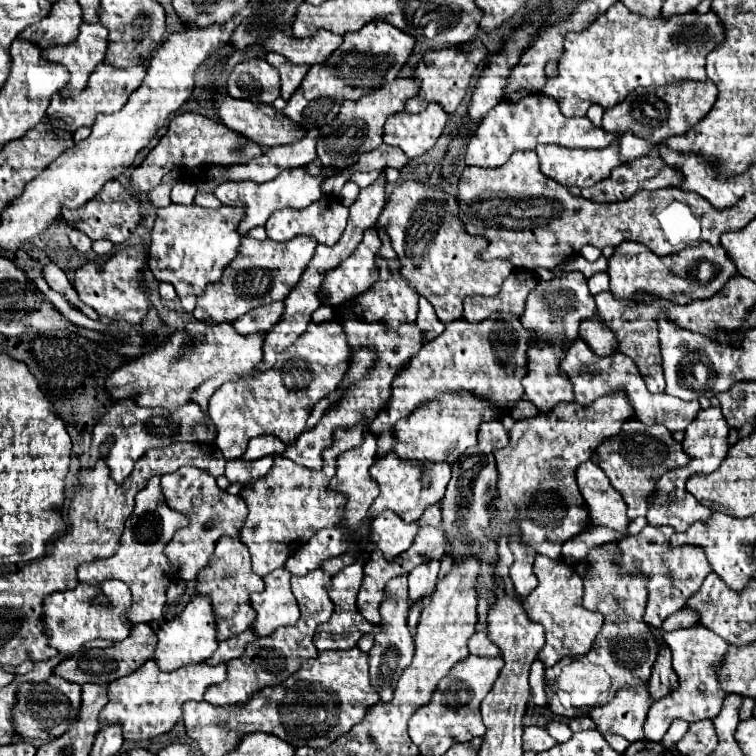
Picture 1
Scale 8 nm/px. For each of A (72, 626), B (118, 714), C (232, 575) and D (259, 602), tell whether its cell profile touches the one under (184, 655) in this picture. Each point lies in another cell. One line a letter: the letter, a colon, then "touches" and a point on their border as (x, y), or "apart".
A: apart
B: touches (174, 670)
C: touches (213, 614)
D: apart

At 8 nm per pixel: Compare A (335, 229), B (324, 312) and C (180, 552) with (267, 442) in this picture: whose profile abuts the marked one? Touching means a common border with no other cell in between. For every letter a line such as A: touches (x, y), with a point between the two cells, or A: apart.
A: apart
B: apart
C: apart

